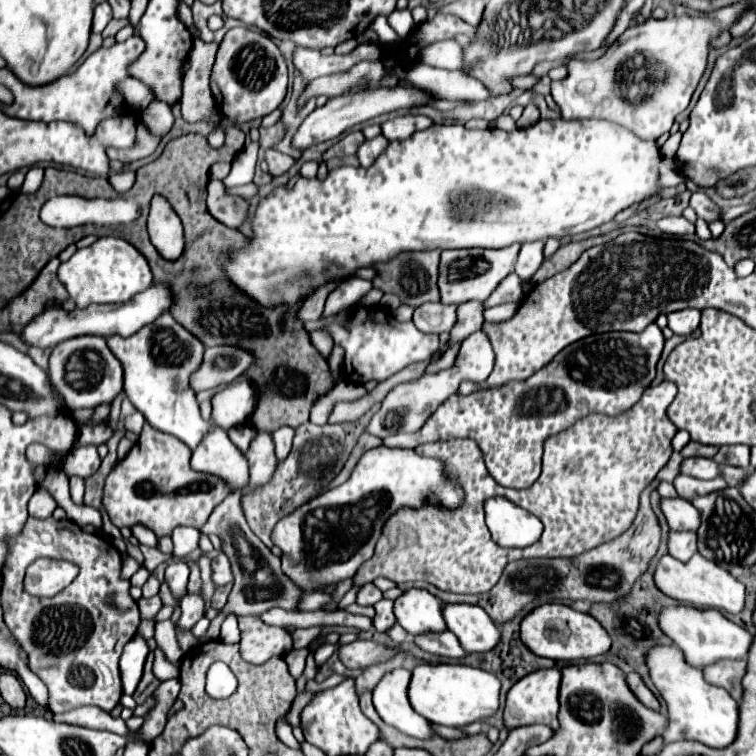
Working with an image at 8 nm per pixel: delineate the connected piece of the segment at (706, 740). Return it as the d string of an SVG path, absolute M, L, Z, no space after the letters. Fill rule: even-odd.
M653 646L645 656L649 676L659 690L661 698L665 700L669 724L663 732L663 742L677 742L677 740L697 740L711 748L725 748L737 736L737 702L725 694L725 690L709 684L703 680L701 668L689 666L675 646Z

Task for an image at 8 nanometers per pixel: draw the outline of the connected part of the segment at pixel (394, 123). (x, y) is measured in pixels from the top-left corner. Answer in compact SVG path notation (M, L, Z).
M407 114L407 116L399 116L395 120L389 120L385 122L381 128L383 128L383 136L387 140L405 140L409 138L413 132L419 132L419 130L425 130L429 128L433 122L427 118L427 116L413 116L413 114Z

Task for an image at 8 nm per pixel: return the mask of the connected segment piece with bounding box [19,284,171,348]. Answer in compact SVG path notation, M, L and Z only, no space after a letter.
M155 284L151 288L147 288L145 292L133 296L129 302L125 304L93 304L87 308L75 308L75 310L65 310L65 308L49 308L41 314L37 314L37 318L33 318L33 322L25 324L21 328L19 338L27 344L27 346L37 346L37 348L53 348L55 344L69 340L73 336L85 336L85 334L97 334L97 336L129 336L135 334L139 328L143 328L145 324L153 322L159 314L167 312L171 306L171 290L167 284Z

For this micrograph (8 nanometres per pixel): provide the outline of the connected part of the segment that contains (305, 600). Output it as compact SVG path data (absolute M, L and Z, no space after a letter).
M311 592L311 594L303 594L301 596L301 610L319 610L325 602L329 602L331 596L325 592Z

